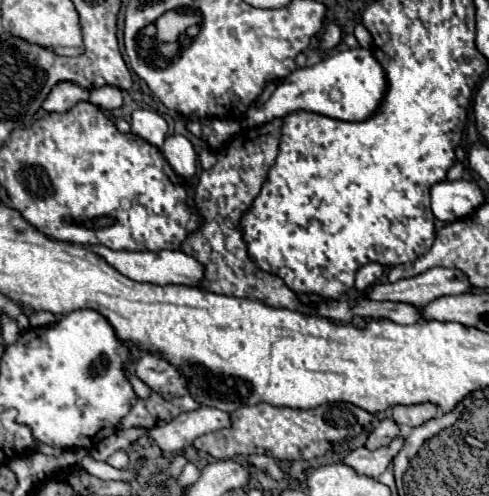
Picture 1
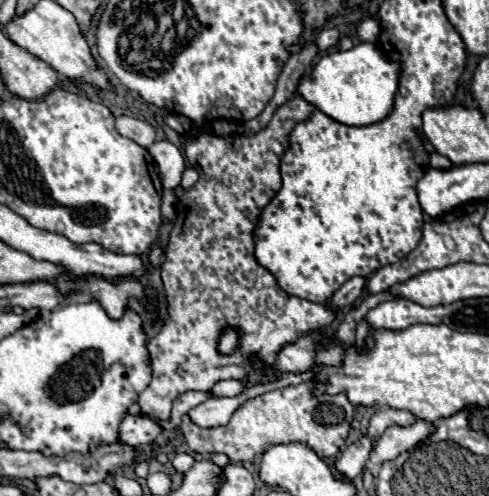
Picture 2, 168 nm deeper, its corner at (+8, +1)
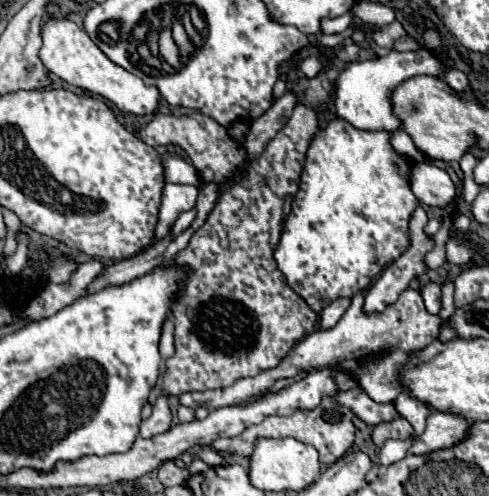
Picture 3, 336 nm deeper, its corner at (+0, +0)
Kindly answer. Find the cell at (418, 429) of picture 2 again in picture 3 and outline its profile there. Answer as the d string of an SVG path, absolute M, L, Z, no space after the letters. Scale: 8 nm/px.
M432 411L426 431L414 441L410 453L424 455L440 449L450 449L452 445L458 445L460 441L464 441L464 437L468 437L468 425L470 421L460 415Z

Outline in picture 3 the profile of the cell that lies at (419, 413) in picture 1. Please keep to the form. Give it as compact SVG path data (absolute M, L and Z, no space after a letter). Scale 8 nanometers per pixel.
M394 419L390 423L380 423L374 427L372 441L376 447L382 447L386 439L408 439L414 433L412 425L406 419Z

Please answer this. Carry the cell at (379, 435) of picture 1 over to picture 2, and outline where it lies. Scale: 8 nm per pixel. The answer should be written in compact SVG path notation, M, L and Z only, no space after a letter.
M364 434L358 442L346 446L346 450L342 452L342 458L336 462L340 476L348 480L354 480L356 476L360 476L364 464L368 462L370 450L372 450L372 440L368 434Z

